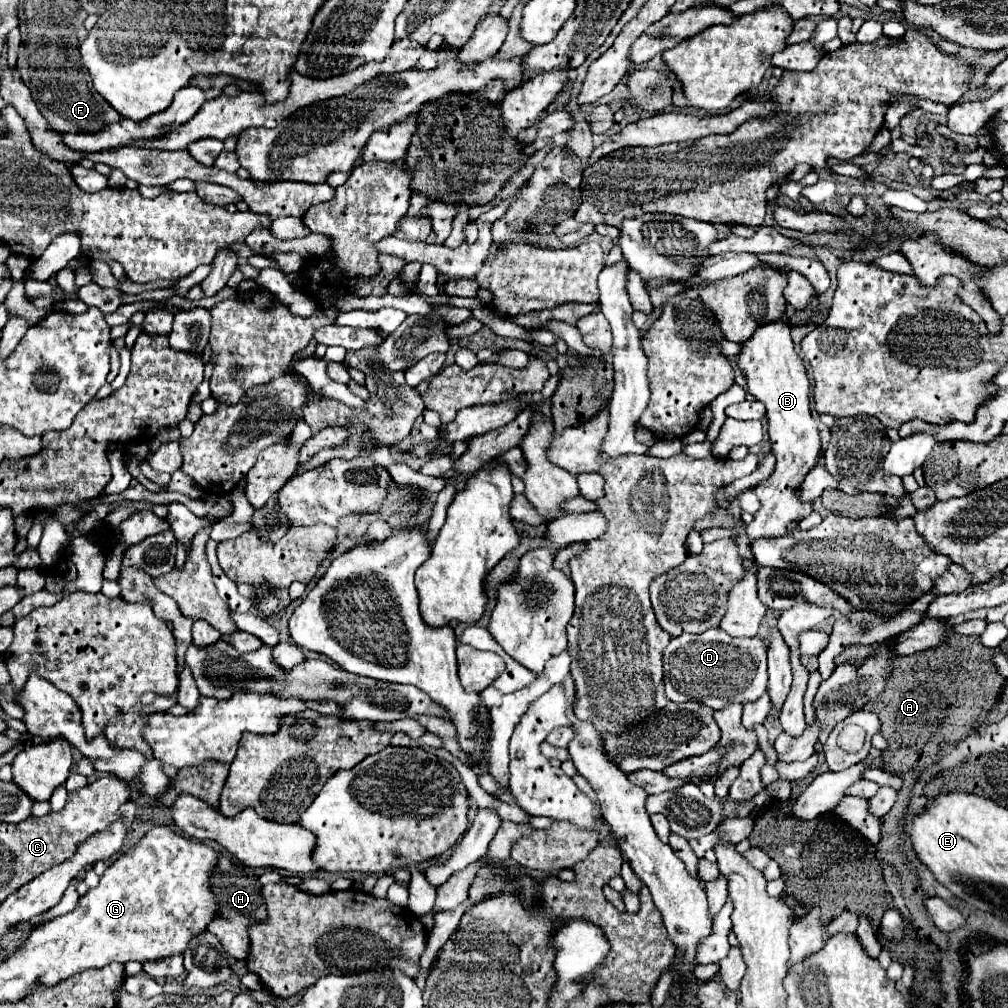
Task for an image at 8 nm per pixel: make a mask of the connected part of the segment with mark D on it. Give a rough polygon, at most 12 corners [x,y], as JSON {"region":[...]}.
{"region":[[672,638],[666,696],[714,710],[768,688],[766,642]]}

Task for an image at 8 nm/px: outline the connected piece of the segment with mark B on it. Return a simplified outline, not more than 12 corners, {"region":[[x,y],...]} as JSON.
{"region":[[760,326],[736,364],[776,456],[754,488],[756,538],[812,514],[800,484],[822,438],[790,326]]}

